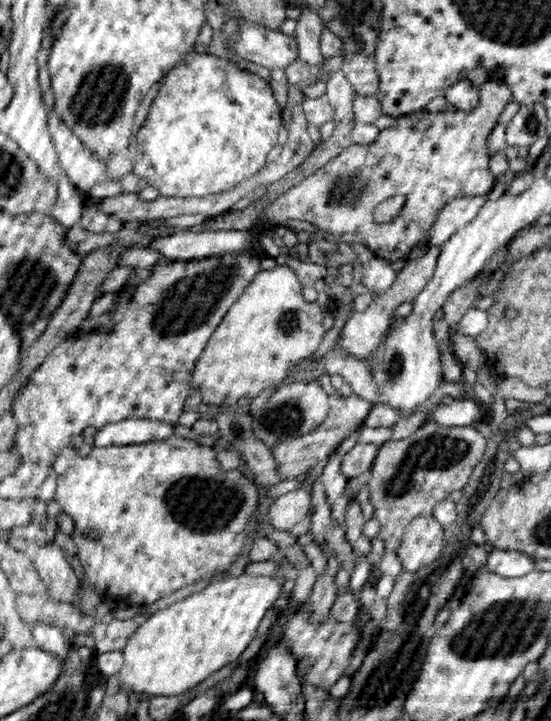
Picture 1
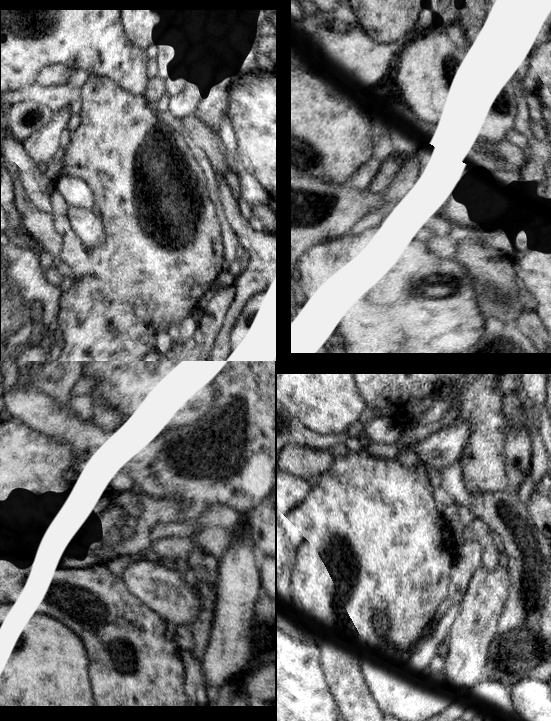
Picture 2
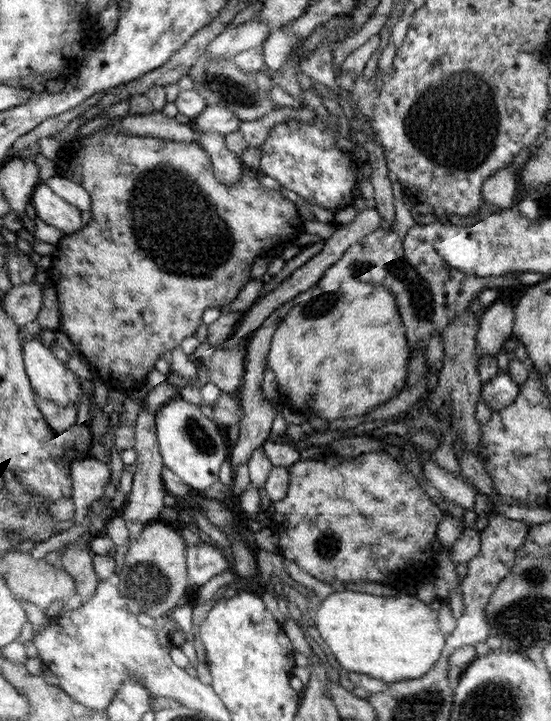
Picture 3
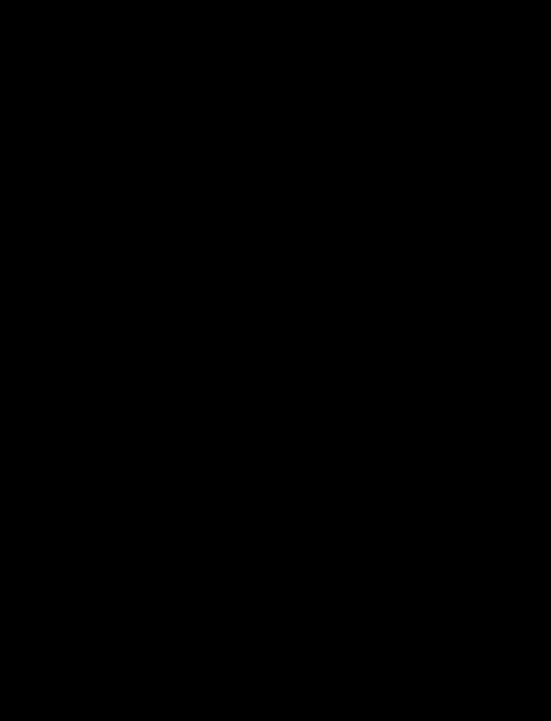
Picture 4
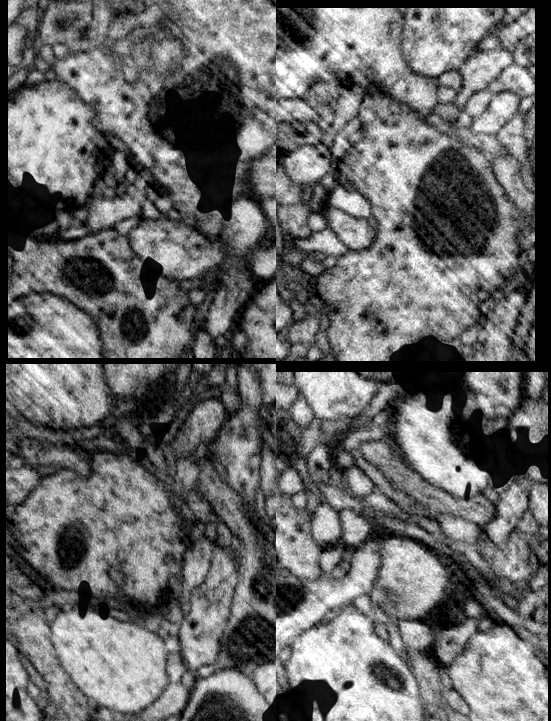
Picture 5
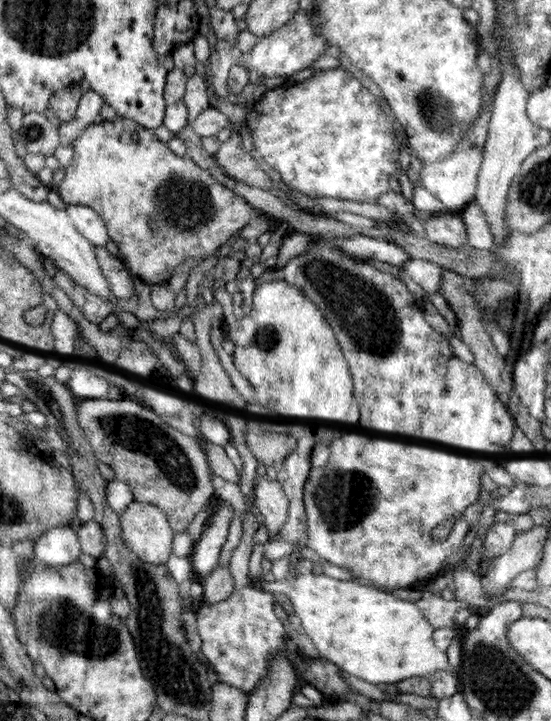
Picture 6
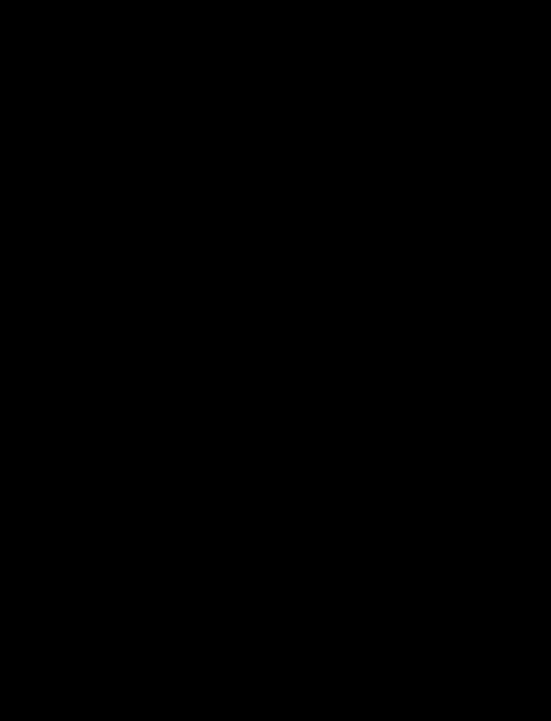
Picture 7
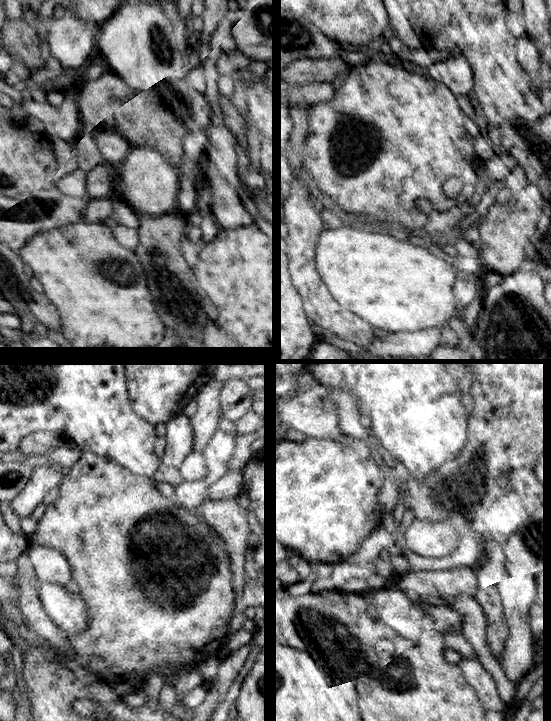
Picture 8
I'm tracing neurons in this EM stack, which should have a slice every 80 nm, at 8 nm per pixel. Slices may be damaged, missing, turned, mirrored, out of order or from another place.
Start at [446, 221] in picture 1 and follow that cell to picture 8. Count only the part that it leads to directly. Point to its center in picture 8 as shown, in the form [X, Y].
[51, 567]

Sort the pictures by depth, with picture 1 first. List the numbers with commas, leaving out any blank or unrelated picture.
1, 6, 8, 2, 5, 3

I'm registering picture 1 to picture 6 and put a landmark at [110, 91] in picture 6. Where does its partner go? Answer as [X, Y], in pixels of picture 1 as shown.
[444, 82]

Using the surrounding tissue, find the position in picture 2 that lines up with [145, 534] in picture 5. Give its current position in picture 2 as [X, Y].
[405, 558]

